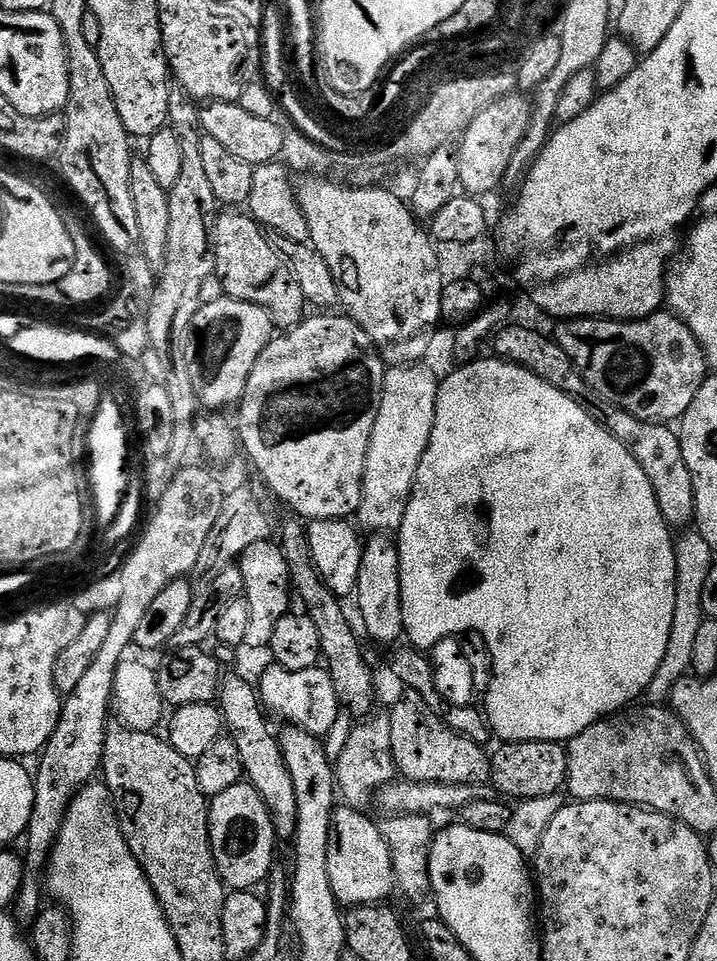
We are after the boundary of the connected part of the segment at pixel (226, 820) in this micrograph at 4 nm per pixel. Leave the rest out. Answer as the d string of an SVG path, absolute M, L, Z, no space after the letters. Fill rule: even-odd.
M247 782L230 786L230 790L226 790L211 801L208 825L212 853L225 885L232 890L259 889L259 884L272 872L278 837L272 825L270 810L266 802L262 802L258 790L254 790Z

